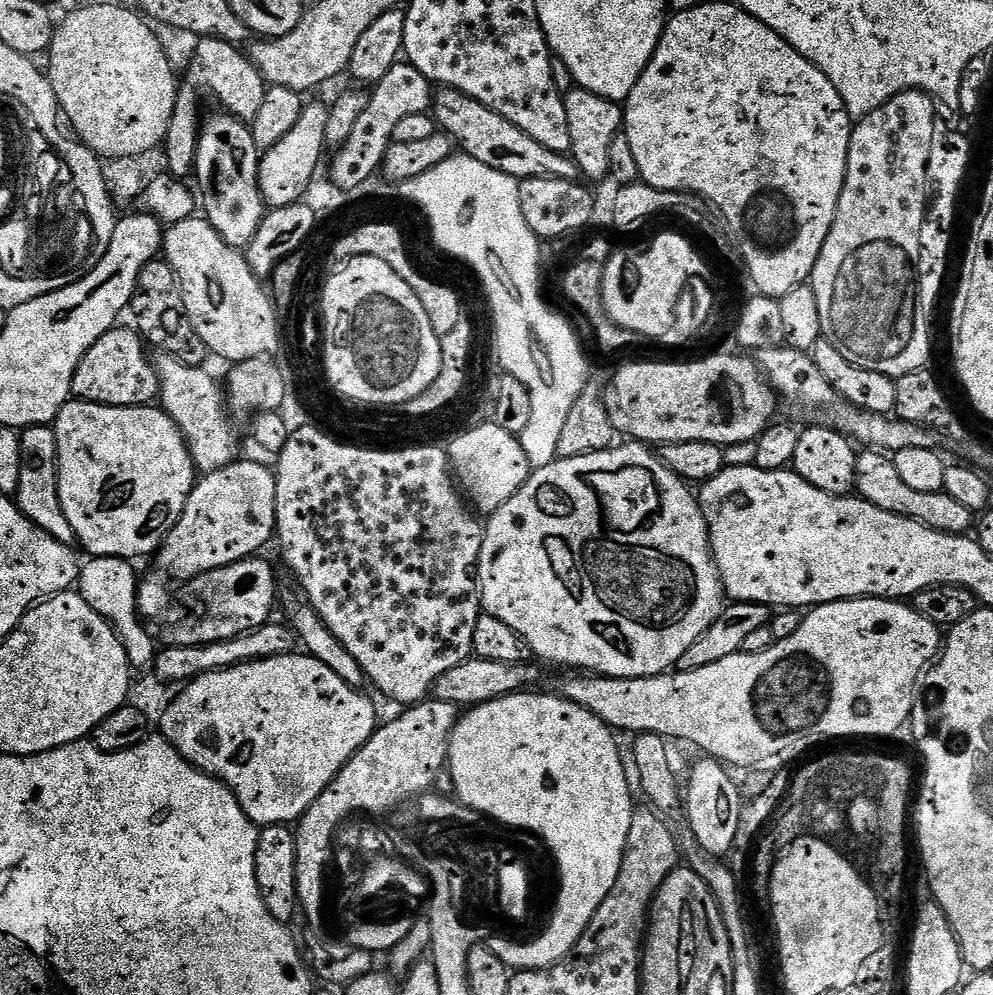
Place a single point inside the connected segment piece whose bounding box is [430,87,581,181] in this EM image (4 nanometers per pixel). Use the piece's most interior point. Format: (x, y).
(480, 133)

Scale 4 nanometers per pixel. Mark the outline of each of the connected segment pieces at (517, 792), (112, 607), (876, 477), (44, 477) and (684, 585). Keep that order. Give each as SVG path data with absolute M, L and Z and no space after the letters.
M540 691L515 692L509 696L498 698L494 702L486 702L485 704L479 704L476 708L467 709L456 721L452 731L452 739L448 741L446 768L449 773L452 771L452 784L456 787L456 792L454 791L455 799L459 800L461 804L476 804L476 808L484 808L484 812L492 812L492 816L500 816L500 820L512 820L512 824L528 824L528 828L536 828L536 832L544 832L544 836L548 836L549 842L552 843L552 848L556 848L556 856L560 856L560 868L564 868L564 896L560 896L560 912L556 912L556 924L552 924L552 932L548 932L548 936L544 936L544 940L540 940L540 944L532 944L532 948L512 948L501 944L491 948L492 952L498 954L498 958L502 958L502 962L512 970L550 968L559 960L563 960L571 952L572 947L576 945L578 938L582 938L590 918L594 918L598 906L602 906L606 894L610 894L610 890L618 878L618 870L622 870L622 858L624 852L628 849L630 822L634 811L634 805L632 805L634 788L633 785L632 788L628 785L630 772L629 769L628 772L624 769L624 760L620 757L620 748L616 745L615 738L612 737L615 736L613 729L604 724L602 718L590 714L590 710L565 700L559 694L547 696L546 693Z
M91 557L83 563L76 586L80 596L86 600L93 610L106 618L118 634L119 640L123 642L123 648L126 650L128 664L134 670L144 670L151 667L158 646L154 644L153 638L141 624L143 621L137 606L140 582L139 579L136 580L136 572L131 564L133 563L125 557Z
M864 450L856 458L856 487L860 499L878 506L878 510L886 510L890 514L898 514L902 518L910 518L930 530L938 530L946 534L963 536L974 528L974 513L966 510L950 494L935 492L922 494L922 490L913 490L902 482L898 470L894 466L892 456L879 450Z
M39 424L20 432L22 450L22 474L18 474L18 490L15 494L16 507L32 524L50 534L58 542L72 546L76 544L76 535L62 510L58 498L58 442L55 427Z
M639 442L624 443L628 444L621 443L607 448L605 452L578 458L558 458L550 466L535 469L518 494L514 494L514 498L510 498L487 517L478 565L478 587L483 611L498 618L498 622L506 622L510 630L514 630L528 643L535 655L537 652L541 656L541 661L565 664L568 668L576 668L572 670L583 670L588 674L629 680L643 676L662 676L675 669L678 658L682 658L682 654L690 650L691 644L698 642L698 638L702 638L702 634L706 634L706 630L710 630L712 623L718 619L726 607L726 593L716 562L712 559L706 518L700 509L697 493L679 476L674 475L655 451Z

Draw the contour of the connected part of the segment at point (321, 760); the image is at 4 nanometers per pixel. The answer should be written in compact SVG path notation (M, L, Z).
M296 655L251 660L245 664L230 666L210 674L202 674L198 678L187 681L177 691L170 708L166 710L165 716L158 724L159 731L171 742L174 750L178 750L178 754L182 754L182 758L186 758L186 762L190 762L198 771L205 772L212 779L220 780L226 787L232 789L232 793L238 798L238 806L242 806L246 818L257 826L295 825L300 817L306 814L306 810L310 810L310 806L314 806L318 794L322 794L322 790L326 790L326 786L330 786L330 782L334 782L334 778L342 770L342 766L346 766L346 762L350 762L350 758L359 748L366 746L366 742L376 733L378 727L376 708L372 705L370 697L363 696L365 693L361 689L351 688L349 684L342 682L342 678L338 678L338 674L334 674L334 670L330 670L330 666L318 662L313 656Z

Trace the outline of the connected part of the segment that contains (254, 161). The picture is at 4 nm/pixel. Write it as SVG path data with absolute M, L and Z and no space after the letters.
M223 110L207 116L203 117L198 128L194 165L194 177L200 183L198 192L202 197L202 212L231 248L244 250L254 234L258 234L258 226L266 215L260 189L262 149L254 142L254 134L245 121Z

